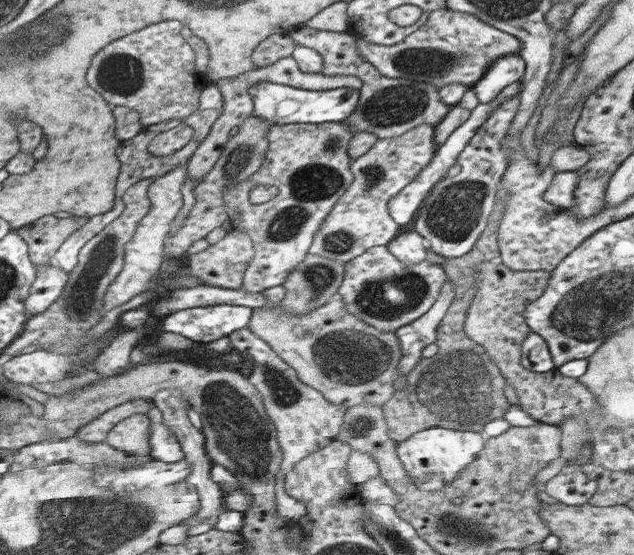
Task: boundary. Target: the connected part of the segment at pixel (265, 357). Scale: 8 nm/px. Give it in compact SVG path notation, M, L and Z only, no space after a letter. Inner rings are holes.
M242 328L240 332L230 334L228 342L230 342L228 350L236 350L238 354L248 354L256 362L258 370L252 372L252 376L248 380L256 386L256 390L260 392L260 396L264 400L264 410L270 416L272 424L276 426L280 452L284 454L280 472L276 474L276 512L278 512L278 516L286 516L286 518L298 522L306 514L308 506L302 500L296 500L286 492L286 476L304 458L312 456L320 448L326 448L328 444L338 442L336 436L340 434L340 428L344 424L346 406L328 402L318 390L300 382L300 378L296 376L296 370L292 366L288 366L286 362L282 362L280 356L266 342L256 338L248 328Z

